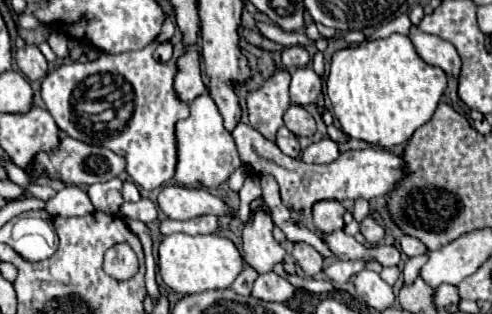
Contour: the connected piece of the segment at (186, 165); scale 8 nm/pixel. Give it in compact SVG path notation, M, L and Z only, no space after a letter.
M209 94L197 96L191 104L191 114L185 120L175 124L177 134L177 170L175 180L185 186L201 186L201 188L217 188L223 184L229 174L241 164L233 136L223 128L223 118Z

